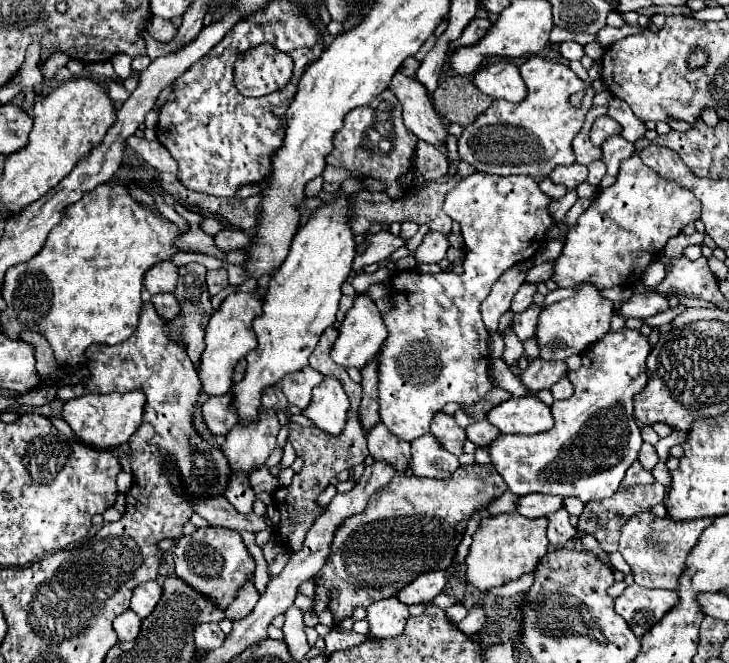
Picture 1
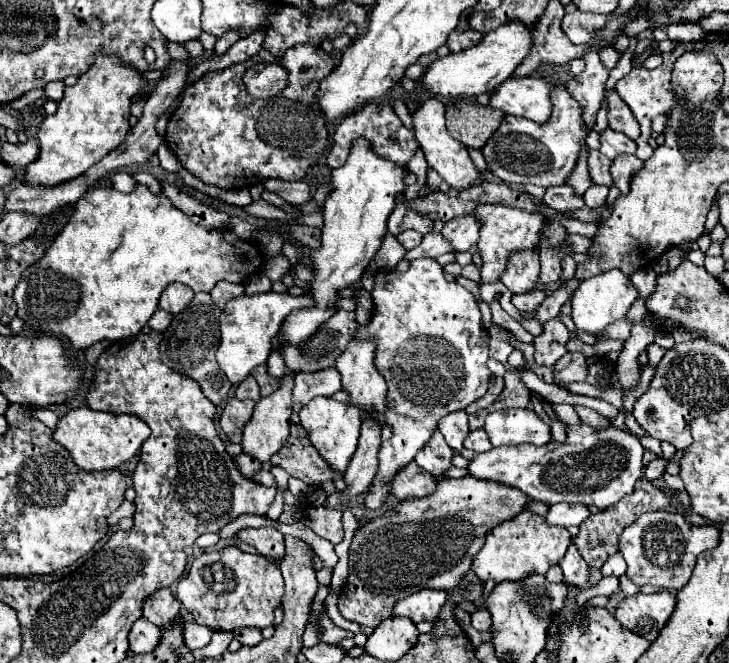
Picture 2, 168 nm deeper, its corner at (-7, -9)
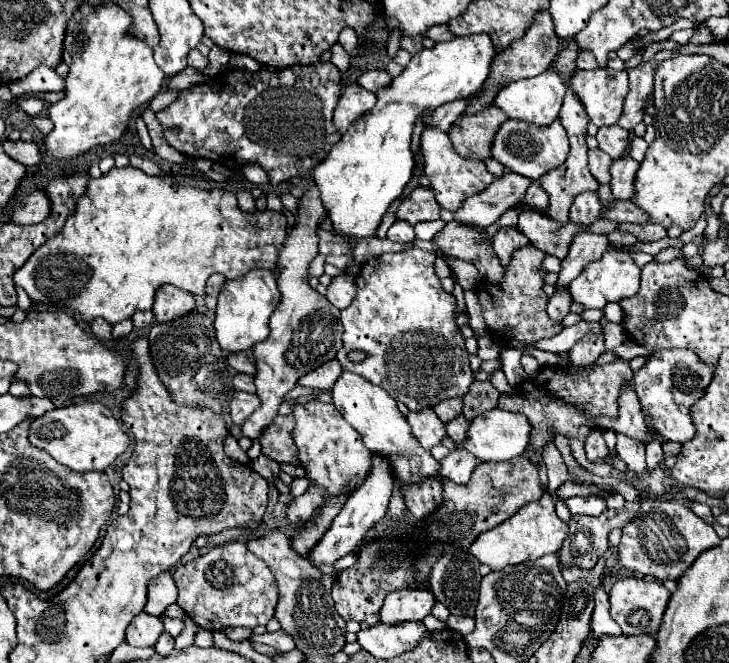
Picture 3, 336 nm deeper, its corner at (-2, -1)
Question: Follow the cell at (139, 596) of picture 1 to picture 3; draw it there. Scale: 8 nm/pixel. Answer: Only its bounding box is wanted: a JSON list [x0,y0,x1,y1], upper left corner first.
[145,572,177,616]

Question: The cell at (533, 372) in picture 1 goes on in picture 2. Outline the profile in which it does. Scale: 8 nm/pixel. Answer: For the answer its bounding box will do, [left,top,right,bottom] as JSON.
[552,352,588,386]

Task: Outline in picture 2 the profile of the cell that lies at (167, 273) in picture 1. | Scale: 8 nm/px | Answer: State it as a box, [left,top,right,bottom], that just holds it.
[160,282,194,314]

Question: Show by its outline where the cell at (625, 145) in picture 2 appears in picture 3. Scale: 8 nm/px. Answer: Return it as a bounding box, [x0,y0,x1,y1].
[597,124,629,158]

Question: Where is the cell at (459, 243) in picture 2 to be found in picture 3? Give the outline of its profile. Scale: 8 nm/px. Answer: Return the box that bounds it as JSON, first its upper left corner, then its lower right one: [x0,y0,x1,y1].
[453,172,531,228]

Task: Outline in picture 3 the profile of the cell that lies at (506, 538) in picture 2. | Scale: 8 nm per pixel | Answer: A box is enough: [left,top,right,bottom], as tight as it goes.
[469,461,569,570]

